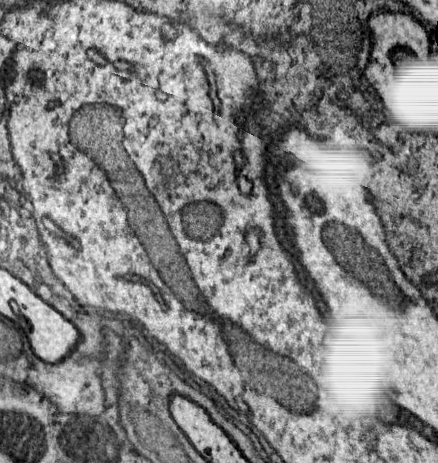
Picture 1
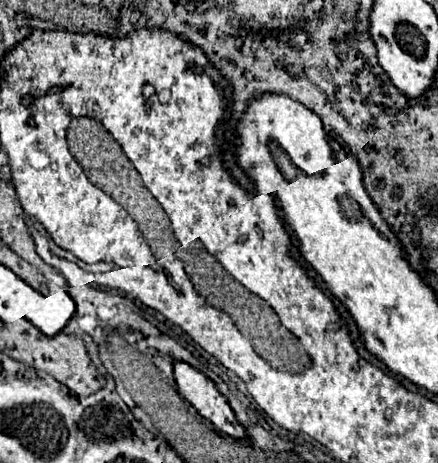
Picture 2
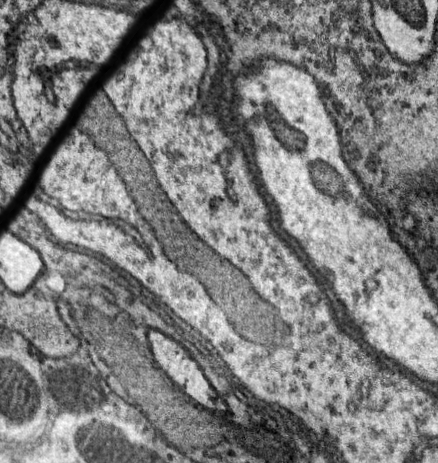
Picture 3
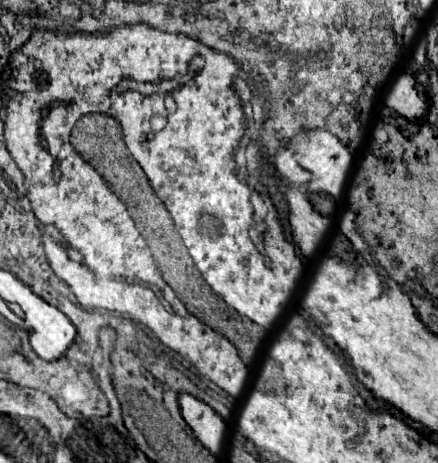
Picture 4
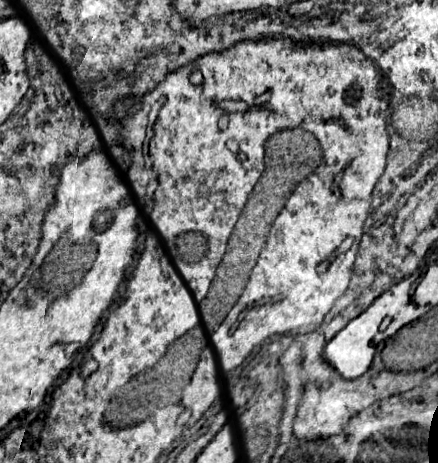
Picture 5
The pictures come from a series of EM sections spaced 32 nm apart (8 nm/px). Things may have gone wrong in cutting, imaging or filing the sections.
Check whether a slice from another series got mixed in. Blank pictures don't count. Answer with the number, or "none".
none

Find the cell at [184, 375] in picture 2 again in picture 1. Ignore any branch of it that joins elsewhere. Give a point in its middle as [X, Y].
[212, 442]

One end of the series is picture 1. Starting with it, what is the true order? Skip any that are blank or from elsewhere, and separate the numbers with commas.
1, 5, 4, 3, 2

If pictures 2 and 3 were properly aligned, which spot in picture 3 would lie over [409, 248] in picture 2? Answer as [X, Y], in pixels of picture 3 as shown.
[388, 222]

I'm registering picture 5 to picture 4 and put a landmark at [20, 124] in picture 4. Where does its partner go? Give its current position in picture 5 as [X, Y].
[374, 139]

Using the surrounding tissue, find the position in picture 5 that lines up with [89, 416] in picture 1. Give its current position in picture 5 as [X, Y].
[305, 440]

